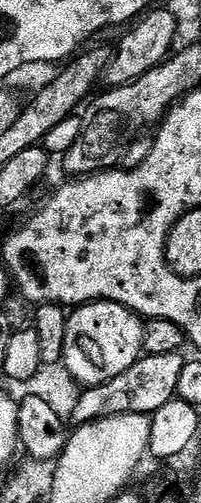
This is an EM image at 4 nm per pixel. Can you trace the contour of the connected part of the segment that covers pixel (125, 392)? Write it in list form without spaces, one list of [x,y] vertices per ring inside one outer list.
[[[180,353],[143,355],[133,365],[129,365],[129,369],[125,369],[125,373],[117,373],[117,377],[113,377],[96,387],[80,390],[79,400],[69,416],[70,422],[75,425],[92,423],[98,419],[113,417],[114,415],[146,415],[149,417],[154,411],[161,409],[161,405],[169,405],[169,401],[176,398],[177,380],[181,377],[184,362],[184,356]]]

